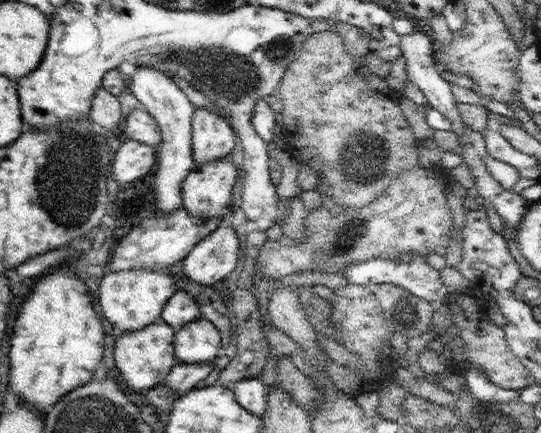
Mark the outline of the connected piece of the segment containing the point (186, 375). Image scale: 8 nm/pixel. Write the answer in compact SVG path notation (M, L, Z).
M182 361L170 370L169 376L165 379L166 384L171 390L180 394L186 391L195 389L195 386L207 378L209 373L213 370L211 362L195 362L193 364L185 364Z

